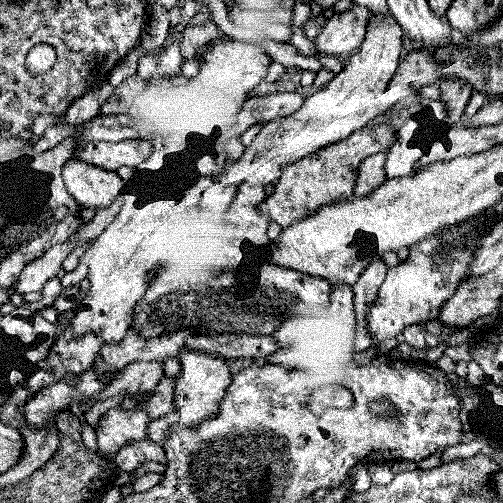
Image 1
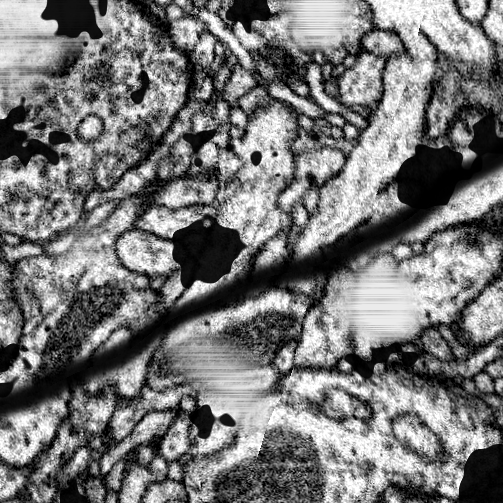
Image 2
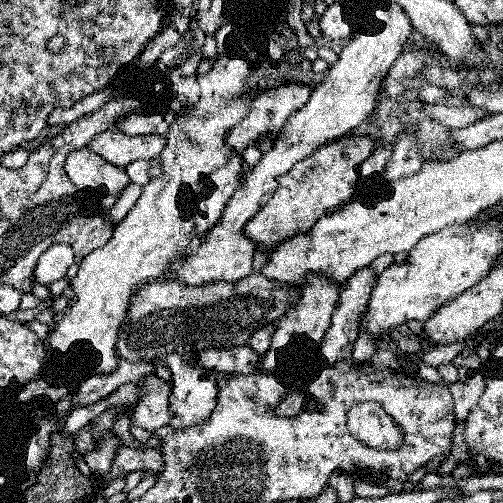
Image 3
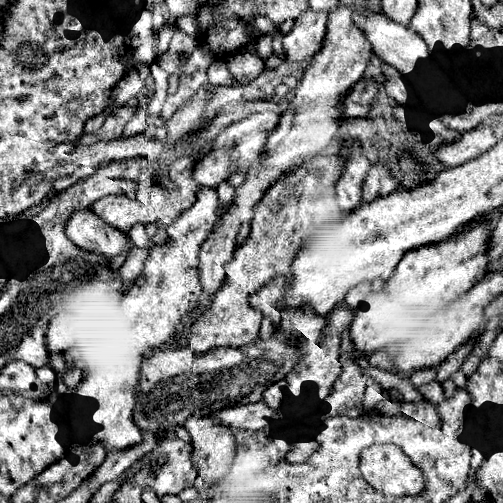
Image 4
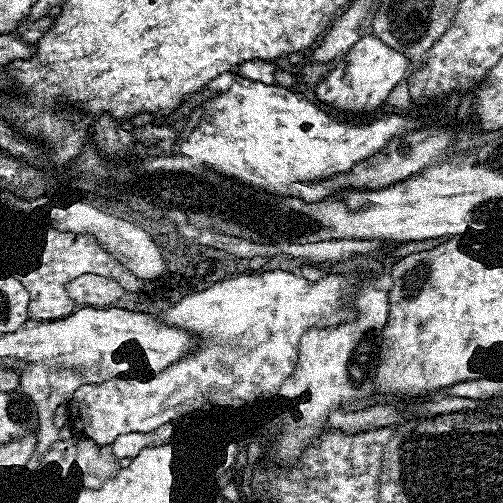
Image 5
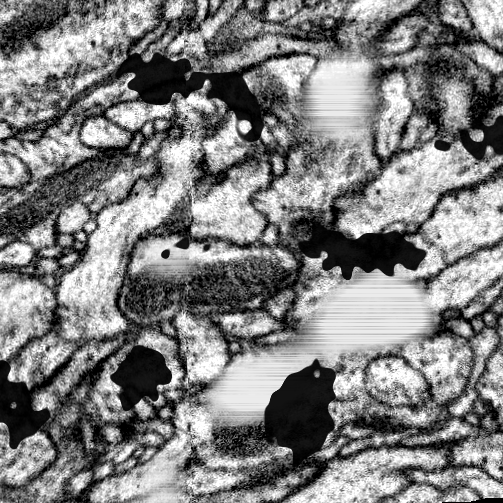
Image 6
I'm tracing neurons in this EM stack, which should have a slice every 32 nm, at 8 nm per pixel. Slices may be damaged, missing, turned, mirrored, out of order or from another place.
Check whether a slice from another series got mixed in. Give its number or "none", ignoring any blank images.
5

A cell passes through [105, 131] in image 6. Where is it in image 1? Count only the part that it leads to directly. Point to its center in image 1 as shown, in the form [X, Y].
[91, 187]

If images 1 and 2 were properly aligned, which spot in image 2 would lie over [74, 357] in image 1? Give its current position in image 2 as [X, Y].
[94, 411]

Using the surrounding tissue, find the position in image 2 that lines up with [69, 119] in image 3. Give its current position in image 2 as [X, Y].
[110, 201]

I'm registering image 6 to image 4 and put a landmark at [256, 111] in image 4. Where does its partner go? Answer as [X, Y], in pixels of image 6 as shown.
[290, 49]

